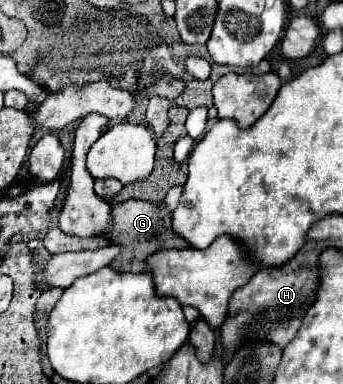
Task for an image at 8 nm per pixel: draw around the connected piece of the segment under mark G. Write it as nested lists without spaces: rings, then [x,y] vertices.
[[[129,199],[111,209],[113,227],[107,233],[99,233],[99,237],[109,239],[109,243],[119,245],[119,255],[111,261],[111,269],[119,273],[141,273],[145,269],[147,255],[153,255],[159,249],[185,249],[187,243],[173,233],[171,229],[171,211],[161,207],[159,203]]]

